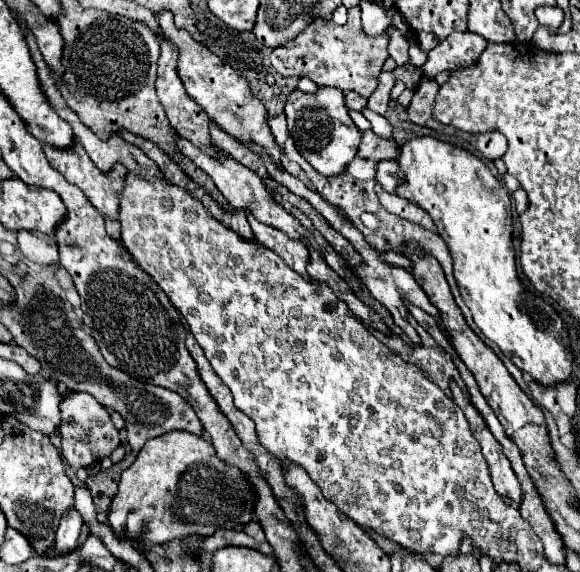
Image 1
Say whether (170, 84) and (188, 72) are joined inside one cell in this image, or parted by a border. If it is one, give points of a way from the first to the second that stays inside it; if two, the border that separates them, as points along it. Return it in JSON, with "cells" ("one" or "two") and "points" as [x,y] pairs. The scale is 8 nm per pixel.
{"cells":"two","points":[[159,35],[167,39],[177,49],[176,71],[178,72],[178,77],[187,89],[188,95],[204,109],[211,122]]}

